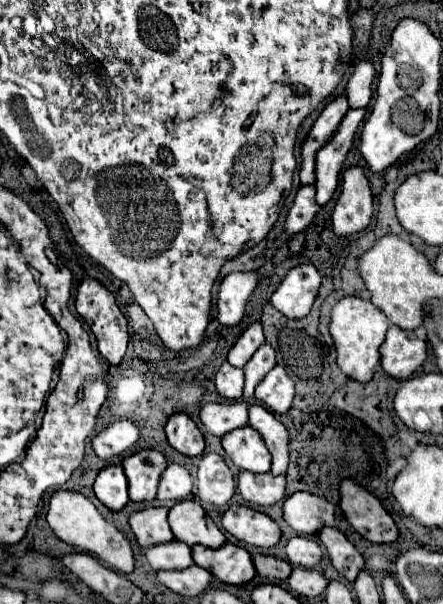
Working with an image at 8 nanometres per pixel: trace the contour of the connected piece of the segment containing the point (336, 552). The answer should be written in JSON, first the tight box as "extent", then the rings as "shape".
{"extent":[318,527,364,583],"shape":[[[324,527],[318,533],[318,539],[326,545],[332,565],[350,581],[354,583],[358,573],[364,569],[364,559],[356,551],[356,547],[346,539],[346,535],[334,527]]]}

